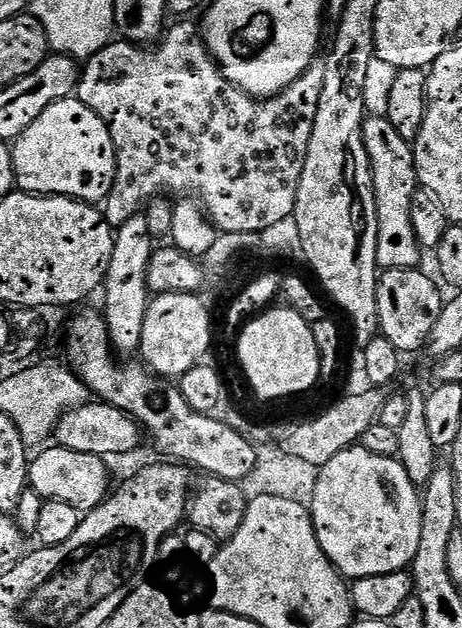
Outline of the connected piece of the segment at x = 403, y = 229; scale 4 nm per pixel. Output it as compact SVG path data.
M373 113L363 125L367 157L373 170L373 188L377 206L377 261L382 268L420 268L423 248L411 223L411 201L418 189L410 140L399 137L395 125L384 114Z

